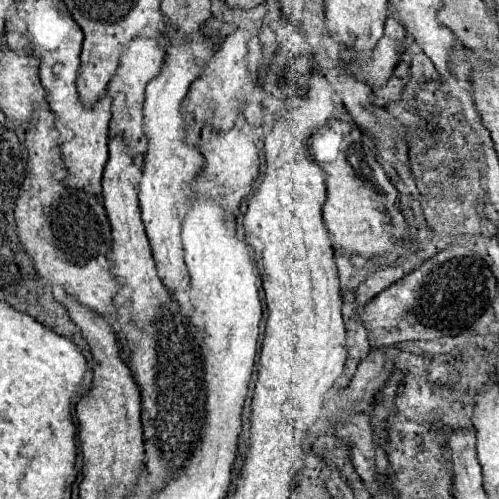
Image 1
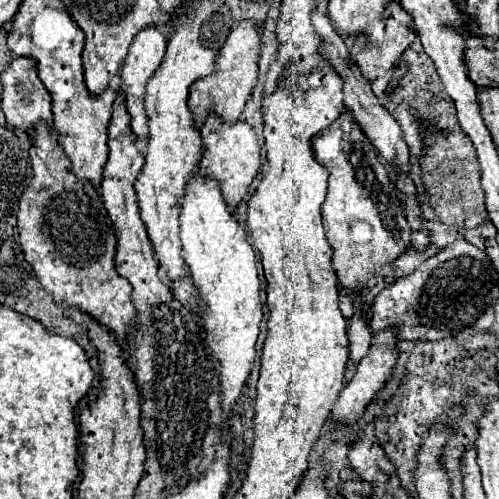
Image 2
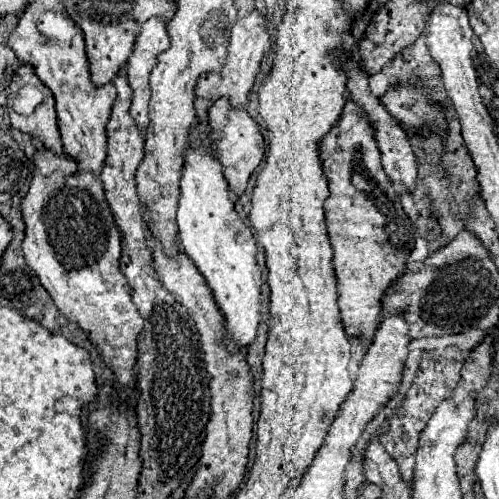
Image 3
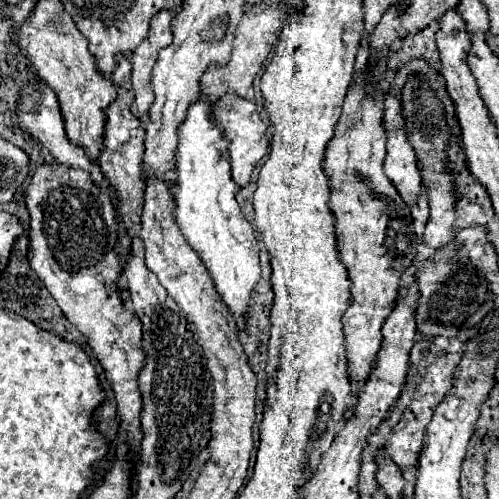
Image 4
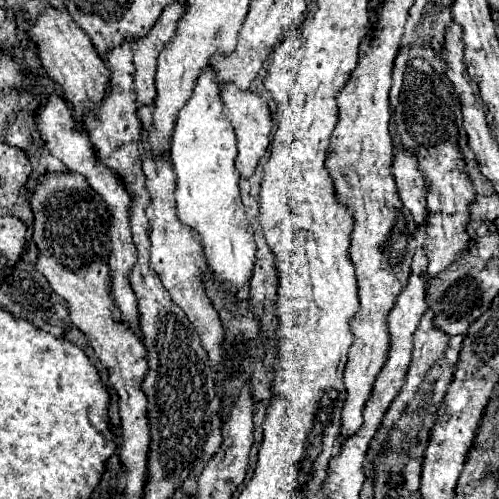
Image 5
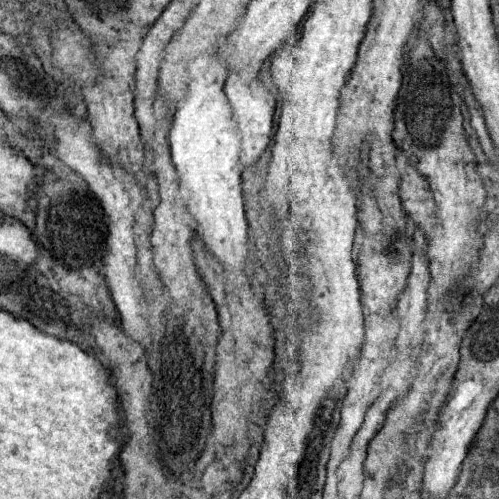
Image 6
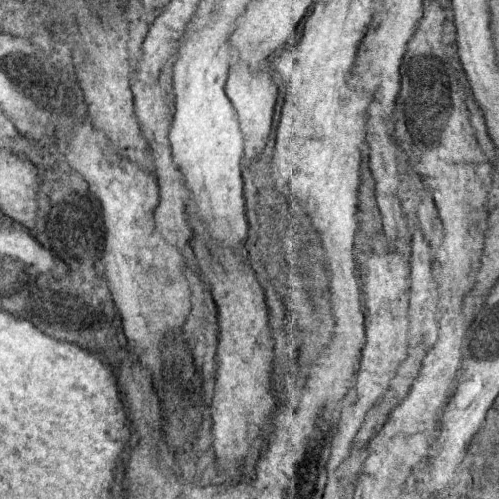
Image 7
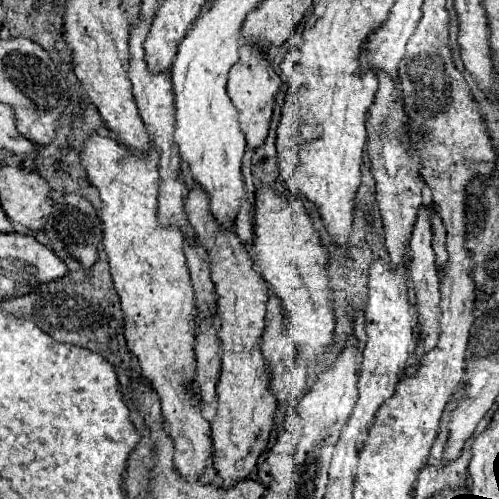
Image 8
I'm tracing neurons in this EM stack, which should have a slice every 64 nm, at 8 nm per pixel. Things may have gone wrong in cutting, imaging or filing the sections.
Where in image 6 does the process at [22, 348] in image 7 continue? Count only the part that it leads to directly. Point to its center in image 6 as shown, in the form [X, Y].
[24, 431]

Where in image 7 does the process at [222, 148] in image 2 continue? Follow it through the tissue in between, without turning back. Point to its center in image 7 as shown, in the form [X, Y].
[253, 92]

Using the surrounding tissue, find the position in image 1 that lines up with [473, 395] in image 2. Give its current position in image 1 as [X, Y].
[473, 395]

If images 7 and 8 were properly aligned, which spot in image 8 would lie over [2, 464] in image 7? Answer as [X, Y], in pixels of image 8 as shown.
[2, 464]

